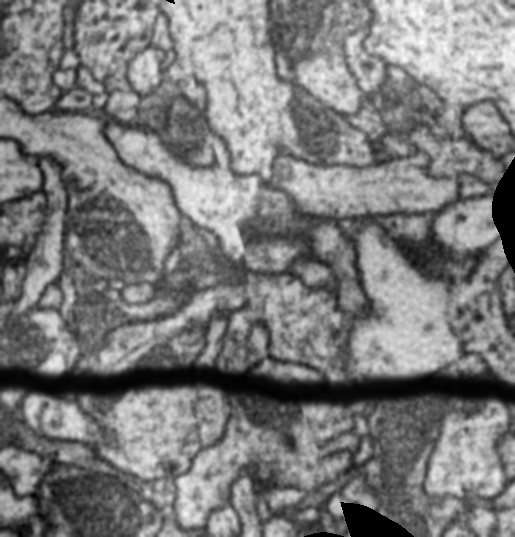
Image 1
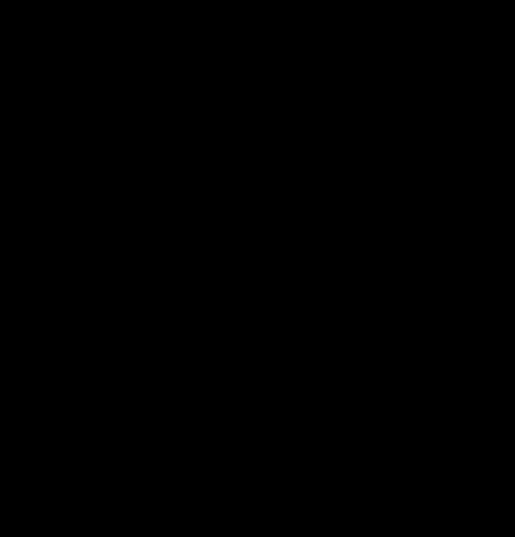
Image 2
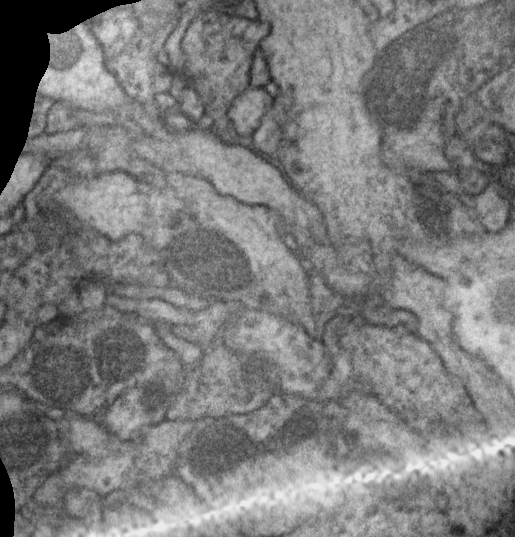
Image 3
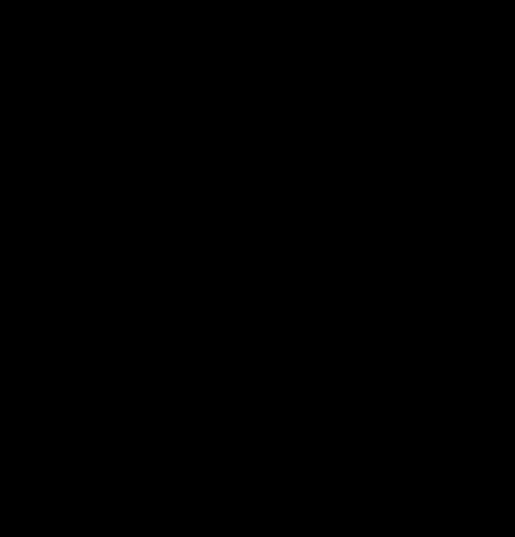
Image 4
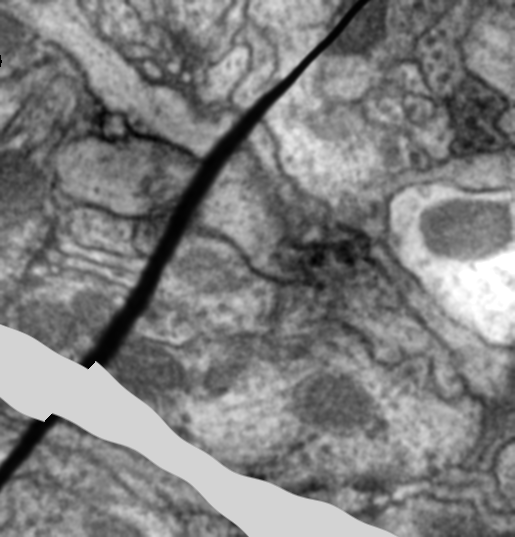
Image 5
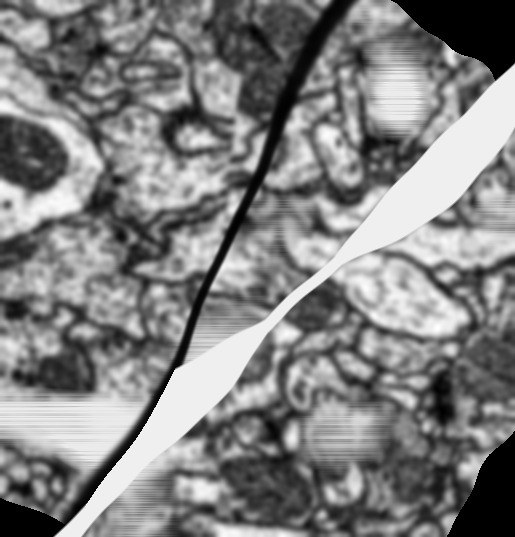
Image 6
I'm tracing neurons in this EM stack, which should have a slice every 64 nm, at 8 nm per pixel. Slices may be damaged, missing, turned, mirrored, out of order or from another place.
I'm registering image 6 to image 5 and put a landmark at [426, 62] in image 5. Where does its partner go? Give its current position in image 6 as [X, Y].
[145, 26]

